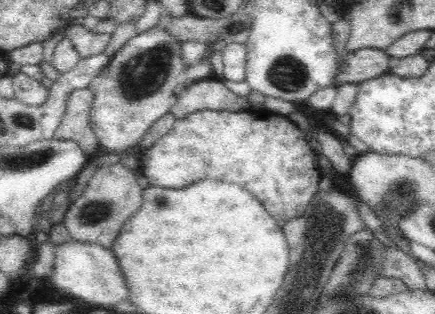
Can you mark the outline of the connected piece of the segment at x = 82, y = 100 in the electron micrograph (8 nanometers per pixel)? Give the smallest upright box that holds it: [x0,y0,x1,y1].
[53,89,99,158]

